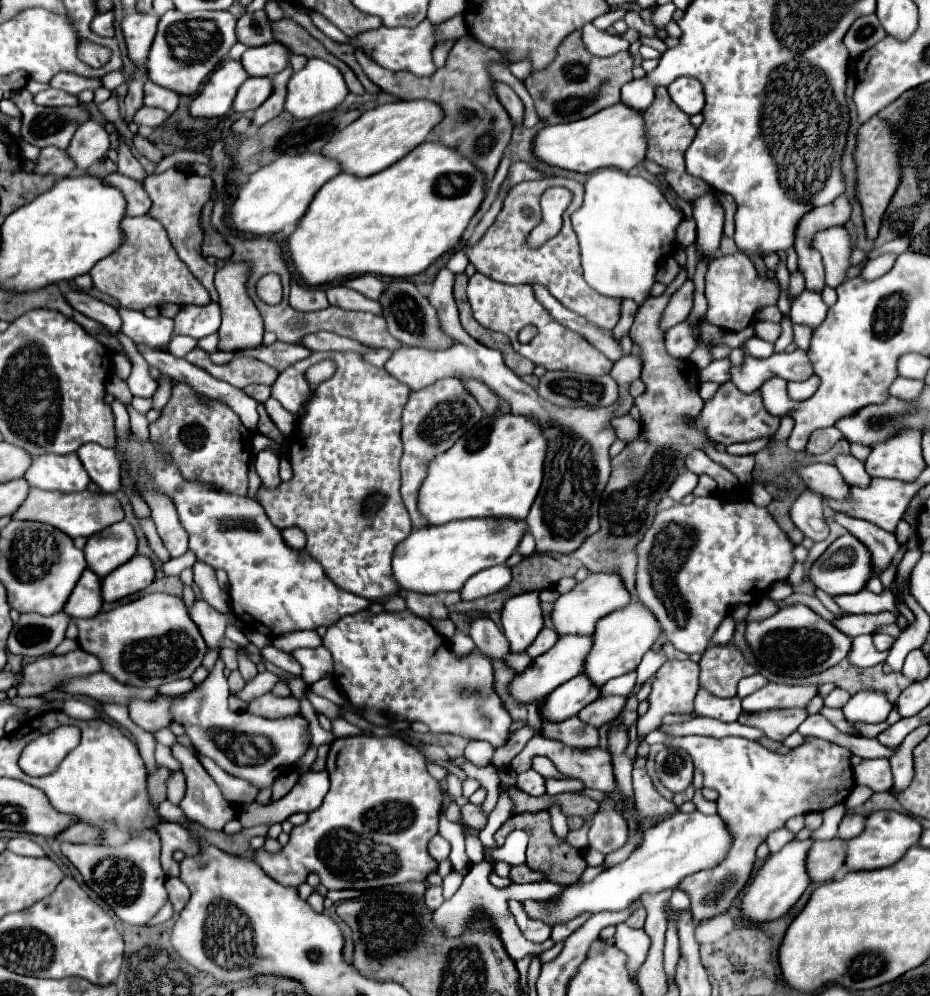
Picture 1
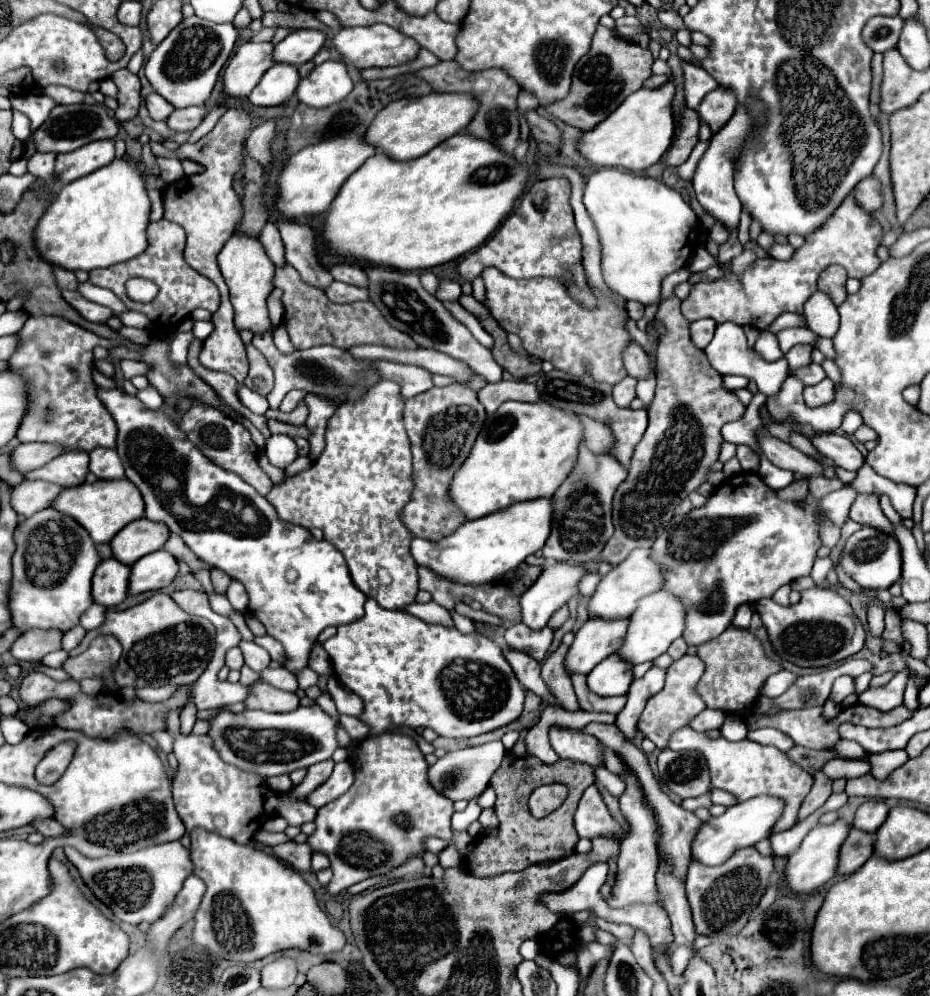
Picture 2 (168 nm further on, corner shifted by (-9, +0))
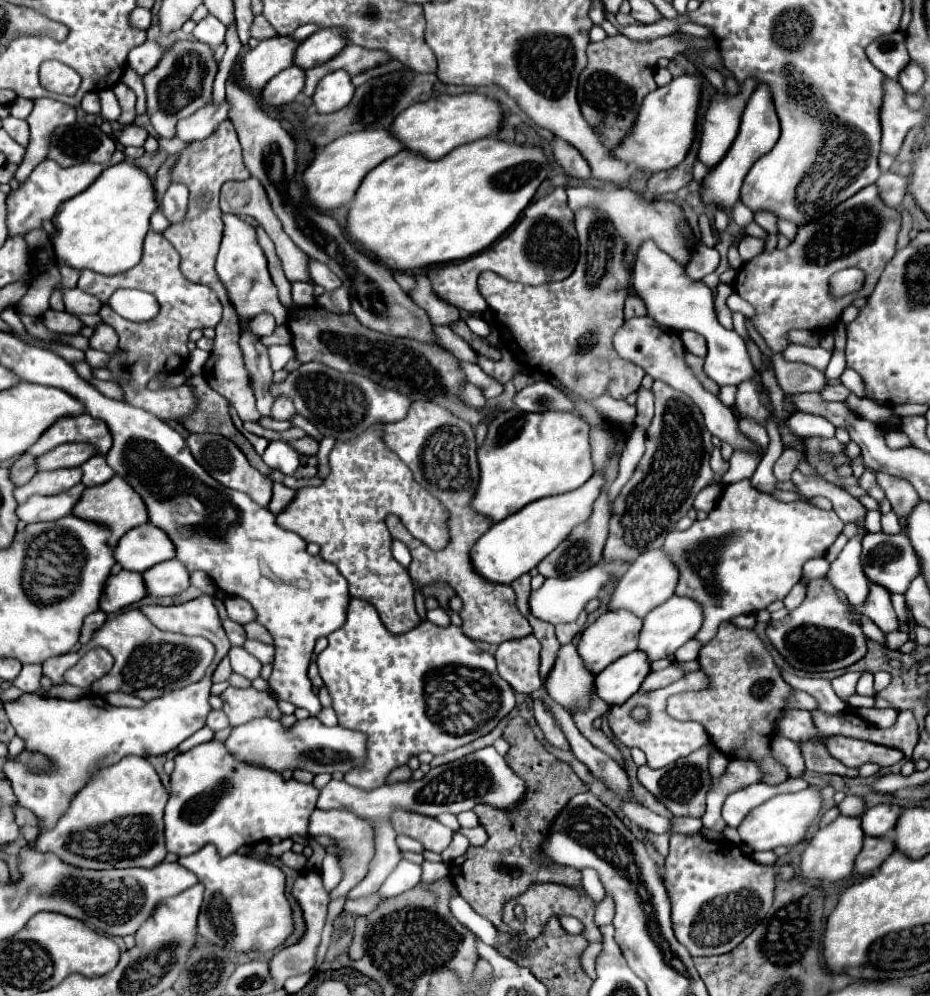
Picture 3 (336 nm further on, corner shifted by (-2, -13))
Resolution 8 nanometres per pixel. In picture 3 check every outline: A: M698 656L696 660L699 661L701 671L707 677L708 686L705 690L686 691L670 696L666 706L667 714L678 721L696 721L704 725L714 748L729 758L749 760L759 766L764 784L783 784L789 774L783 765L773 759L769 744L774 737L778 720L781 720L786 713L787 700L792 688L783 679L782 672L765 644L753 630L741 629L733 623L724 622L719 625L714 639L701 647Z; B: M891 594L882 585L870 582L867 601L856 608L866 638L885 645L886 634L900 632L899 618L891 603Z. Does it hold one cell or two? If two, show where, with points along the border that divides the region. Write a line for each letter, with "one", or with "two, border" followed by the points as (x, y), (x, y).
A: one
B: two, border (859, 614), (862, 613), (868, 616), (885, 634)

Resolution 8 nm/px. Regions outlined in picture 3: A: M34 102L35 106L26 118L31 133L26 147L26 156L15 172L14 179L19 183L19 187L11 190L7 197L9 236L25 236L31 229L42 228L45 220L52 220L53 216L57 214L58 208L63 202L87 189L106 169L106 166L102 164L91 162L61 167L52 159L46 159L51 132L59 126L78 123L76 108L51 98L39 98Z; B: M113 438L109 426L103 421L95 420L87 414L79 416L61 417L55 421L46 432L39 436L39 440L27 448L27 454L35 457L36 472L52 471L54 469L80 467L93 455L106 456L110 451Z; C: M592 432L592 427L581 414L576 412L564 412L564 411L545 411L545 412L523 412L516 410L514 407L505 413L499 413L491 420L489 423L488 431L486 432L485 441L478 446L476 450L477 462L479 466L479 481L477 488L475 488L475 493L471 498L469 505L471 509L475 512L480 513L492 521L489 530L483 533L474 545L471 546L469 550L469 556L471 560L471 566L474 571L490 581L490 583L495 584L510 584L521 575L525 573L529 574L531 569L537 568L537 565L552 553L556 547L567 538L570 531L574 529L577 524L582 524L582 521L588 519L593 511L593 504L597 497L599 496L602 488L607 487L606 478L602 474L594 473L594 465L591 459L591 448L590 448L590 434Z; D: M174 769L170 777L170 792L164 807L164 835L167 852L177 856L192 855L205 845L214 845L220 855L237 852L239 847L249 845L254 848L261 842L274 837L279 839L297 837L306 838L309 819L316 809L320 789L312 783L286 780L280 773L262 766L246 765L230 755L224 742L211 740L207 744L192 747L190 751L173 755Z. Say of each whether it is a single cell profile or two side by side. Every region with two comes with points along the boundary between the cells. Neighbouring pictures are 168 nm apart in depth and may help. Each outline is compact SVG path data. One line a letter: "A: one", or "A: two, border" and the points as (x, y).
A: two, border (45, 159), (31, 172), (19, 184)
B: two, border (96, 453), (94, 448), (87, 442), (64, 442), (43, 452), (36, 458)
C: two, border (594, 474), (573, 490), (532, 500), (519, 510), (492, 523)
D: one

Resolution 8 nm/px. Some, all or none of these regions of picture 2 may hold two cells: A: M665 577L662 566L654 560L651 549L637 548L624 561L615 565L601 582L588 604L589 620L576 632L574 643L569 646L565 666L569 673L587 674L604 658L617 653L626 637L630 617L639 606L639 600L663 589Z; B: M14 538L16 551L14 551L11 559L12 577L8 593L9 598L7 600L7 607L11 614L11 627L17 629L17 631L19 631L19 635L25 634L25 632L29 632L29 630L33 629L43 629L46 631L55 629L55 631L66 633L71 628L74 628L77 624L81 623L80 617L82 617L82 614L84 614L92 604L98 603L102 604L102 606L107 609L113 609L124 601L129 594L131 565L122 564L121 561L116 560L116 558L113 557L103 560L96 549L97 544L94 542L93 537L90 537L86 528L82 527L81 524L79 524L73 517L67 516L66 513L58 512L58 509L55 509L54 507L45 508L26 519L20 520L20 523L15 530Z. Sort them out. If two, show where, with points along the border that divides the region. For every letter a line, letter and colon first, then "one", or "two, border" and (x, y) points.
A: two, border (590, 617), (594, 615), (611, 619), (623, 616), (628, 617)
B: two, border (102, 560), (97, 564), (91, 579), (91, 595), (95, 602)

